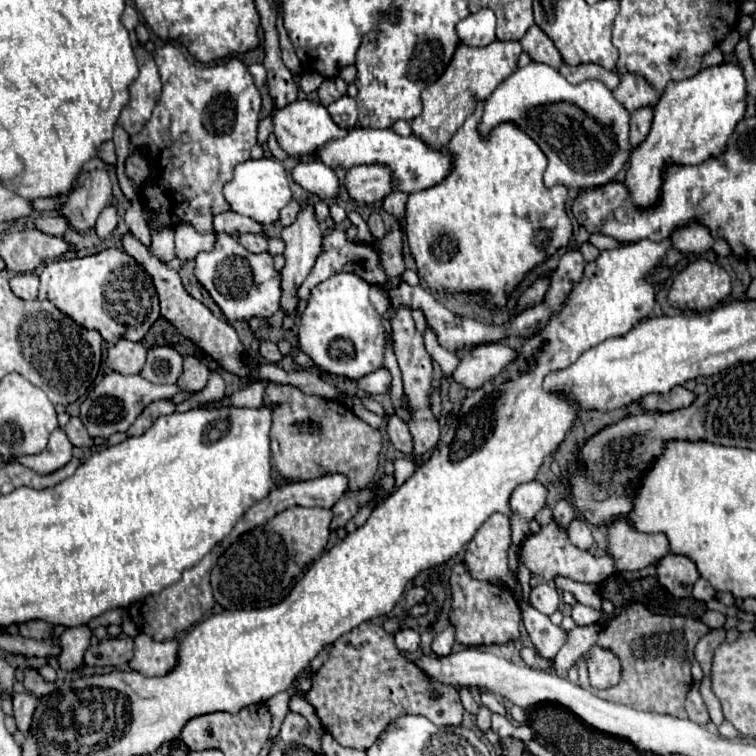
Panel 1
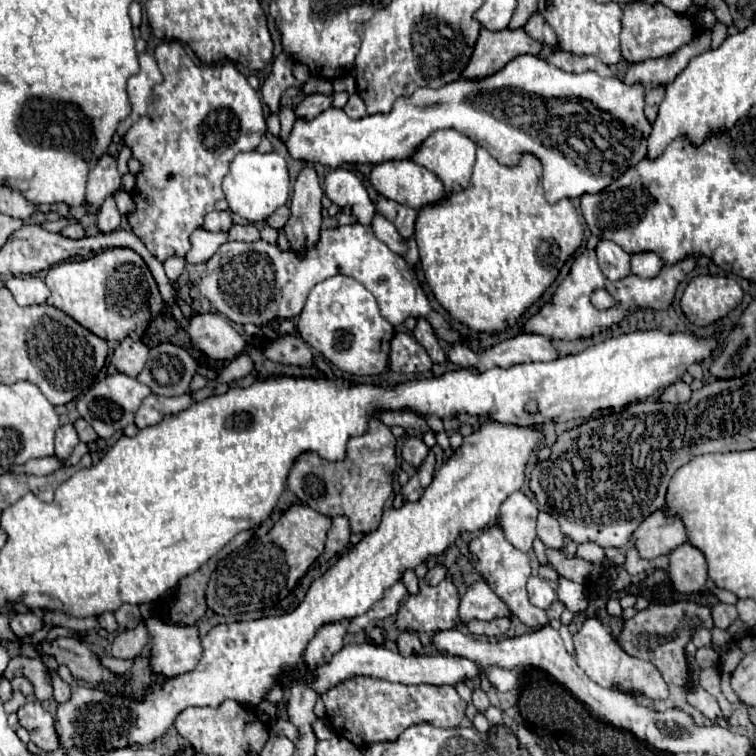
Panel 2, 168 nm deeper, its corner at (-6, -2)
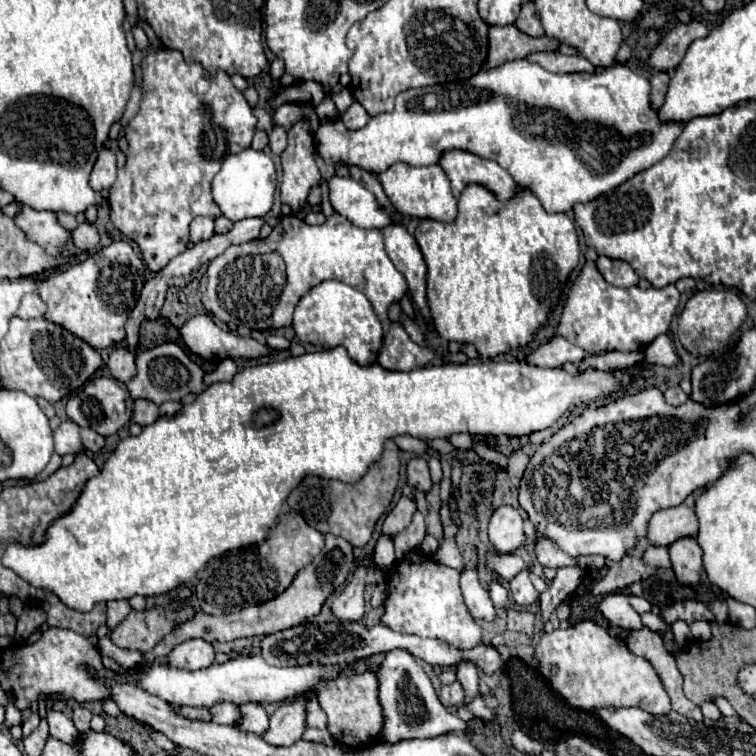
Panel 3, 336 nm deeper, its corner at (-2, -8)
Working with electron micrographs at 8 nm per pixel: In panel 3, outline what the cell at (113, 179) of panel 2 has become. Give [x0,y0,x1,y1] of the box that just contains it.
[89,150,117,192]

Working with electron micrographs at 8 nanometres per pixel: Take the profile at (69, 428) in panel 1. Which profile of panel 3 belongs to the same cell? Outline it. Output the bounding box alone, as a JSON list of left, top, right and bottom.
[81,428,105,452]

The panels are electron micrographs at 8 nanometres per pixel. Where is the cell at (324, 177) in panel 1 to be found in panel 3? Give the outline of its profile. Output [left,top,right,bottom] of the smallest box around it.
[329,176,391,228]

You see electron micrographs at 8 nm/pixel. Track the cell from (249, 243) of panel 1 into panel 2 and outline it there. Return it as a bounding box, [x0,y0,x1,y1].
[227,224,259,242]

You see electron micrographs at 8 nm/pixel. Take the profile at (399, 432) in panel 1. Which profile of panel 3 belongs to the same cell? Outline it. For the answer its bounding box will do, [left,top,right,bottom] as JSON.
[407,456,431,492]

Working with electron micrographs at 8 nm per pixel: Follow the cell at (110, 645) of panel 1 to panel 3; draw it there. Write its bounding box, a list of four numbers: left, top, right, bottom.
[109,608,193,652]

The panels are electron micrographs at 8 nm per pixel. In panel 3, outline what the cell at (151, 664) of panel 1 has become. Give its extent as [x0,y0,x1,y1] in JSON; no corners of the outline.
[167,640,215,670]

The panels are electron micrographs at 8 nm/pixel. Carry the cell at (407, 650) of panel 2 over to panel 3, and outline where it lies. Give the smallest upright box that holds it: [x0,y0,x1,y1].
[377,648,467,744]

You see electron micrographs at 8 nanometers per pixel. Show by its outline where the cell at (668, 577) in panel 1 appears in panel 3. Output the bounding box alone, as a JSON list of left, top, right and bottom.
[669,538,701,584]

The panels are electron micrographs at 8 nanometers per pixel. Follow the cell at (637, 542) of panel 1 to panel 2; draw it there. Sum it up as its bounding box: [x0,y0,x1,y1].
[635,508,689,558]

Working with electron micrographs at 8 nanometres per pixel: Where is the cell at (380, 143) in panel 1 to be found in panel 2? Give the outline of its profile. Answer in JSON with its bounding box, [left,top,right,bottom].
[411,130,475,192]

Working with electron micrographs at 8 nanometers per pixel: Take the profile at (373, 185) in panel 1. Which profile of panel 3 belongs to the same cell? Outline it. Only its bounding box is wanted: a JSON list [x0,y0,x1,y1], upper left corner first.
[379,162,457,222]

